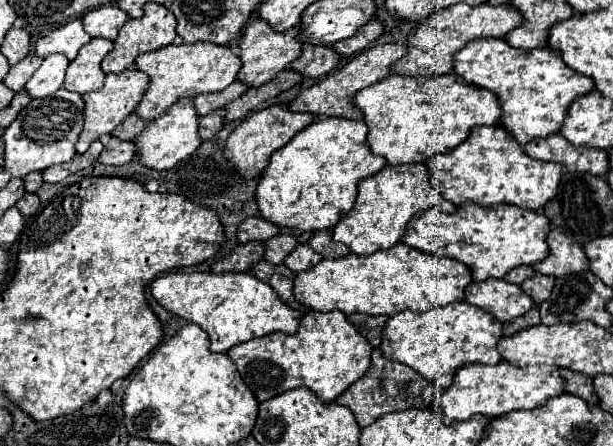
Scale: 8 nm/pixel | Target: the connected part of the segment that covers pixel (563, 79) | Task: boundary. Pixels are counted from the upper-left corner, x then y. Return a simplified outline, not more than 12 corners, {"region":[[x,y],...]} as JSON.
{"region":[[478,38],[452,72],[496,94],[522,146],[558,132],[594,82],[550,48]]}

